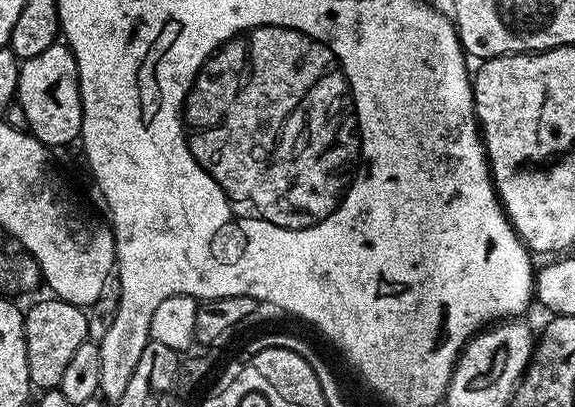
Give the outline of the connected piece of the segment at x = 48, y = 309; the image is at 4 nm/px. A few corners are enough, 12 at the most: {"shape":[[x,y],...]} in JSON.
{"shape":[[45,297],[25,308],[28,377],[58,389],[88,341],[87,312]]}

